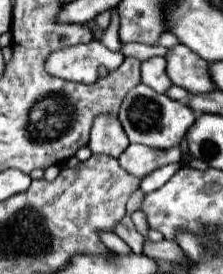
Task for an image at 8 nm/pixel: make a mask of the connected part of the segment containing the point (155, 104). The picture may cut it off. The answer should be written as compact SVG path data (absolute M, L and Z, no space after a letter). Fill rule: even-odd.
M140 83L126 93L126 97L120 105L118 119L124 127L130 143L140 143L140 145L156 147L156 149L168 149L168 147L180 145L182 137L186 135L190 125L196 121L196 115L188 105L174 101L166 95L160 95L154 89L150 89L148 85Z

